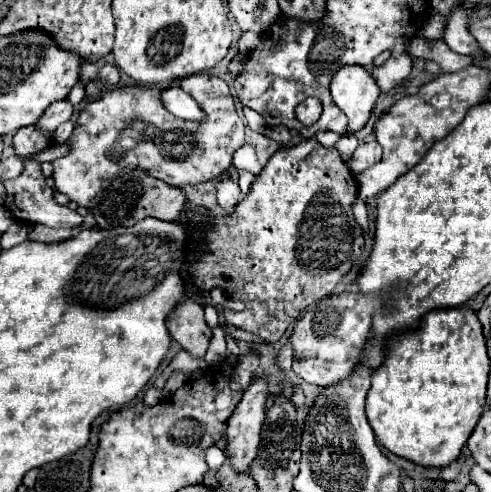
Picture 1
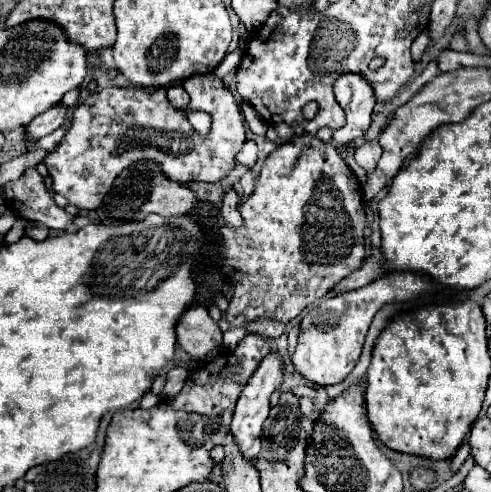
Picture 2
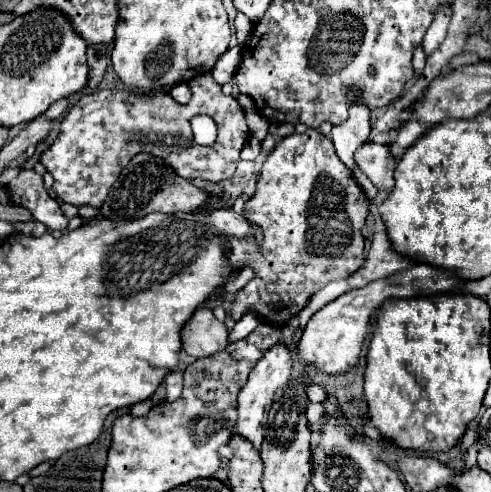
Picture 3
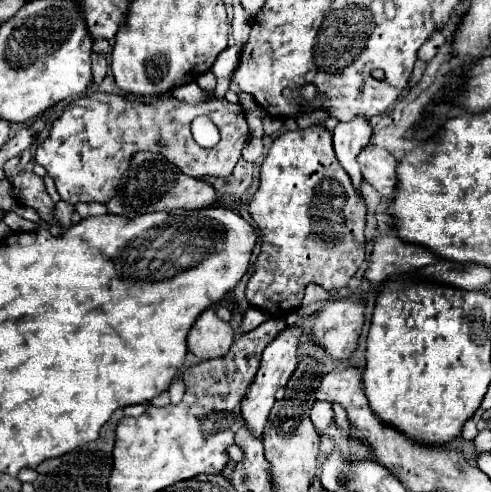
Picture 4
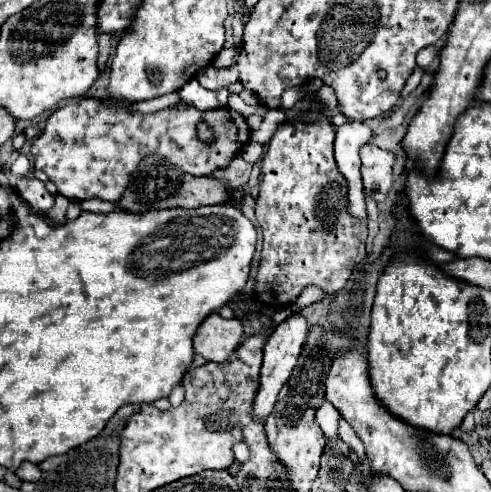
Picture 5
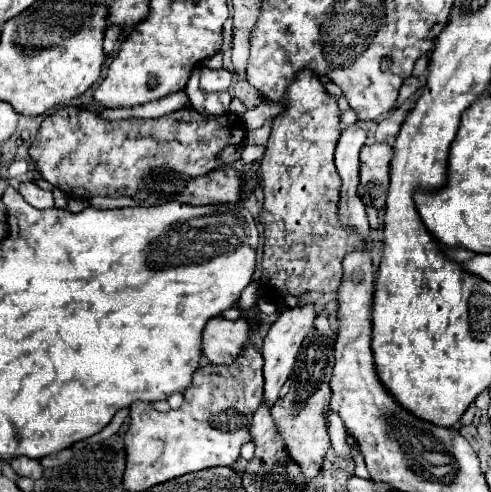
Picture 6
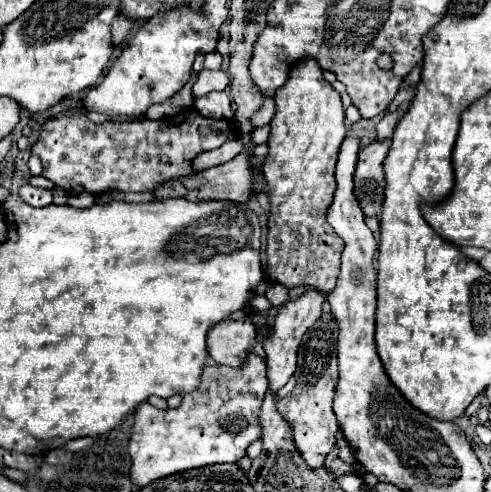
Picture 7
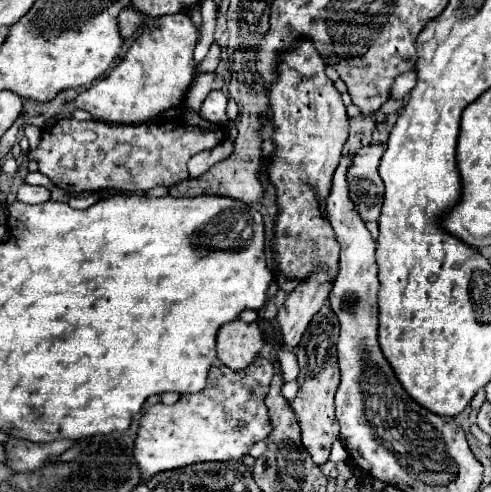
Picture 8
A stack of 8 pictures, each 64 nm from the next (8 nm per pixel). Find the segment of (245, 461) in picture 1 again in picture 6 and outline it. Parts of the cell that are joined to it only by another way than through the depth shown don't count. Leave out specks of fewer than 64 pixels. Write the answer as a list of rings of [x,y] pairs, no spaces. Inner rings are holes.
[[[300,306],[300,308],[292,308],[292,310],[284,310],[278,320],[272,324],[264,346],[262,346],[262,356],[264,356],[264,406],[274,406],[274,402],[278,400],[278,392],[282,388],[282,384],[288,380],[294,364],[296,364],[296,356],[298,350],[302,346],[302,340],[306,338],[306,334],[312,328],[316,314],[314,314],[314,306]]]

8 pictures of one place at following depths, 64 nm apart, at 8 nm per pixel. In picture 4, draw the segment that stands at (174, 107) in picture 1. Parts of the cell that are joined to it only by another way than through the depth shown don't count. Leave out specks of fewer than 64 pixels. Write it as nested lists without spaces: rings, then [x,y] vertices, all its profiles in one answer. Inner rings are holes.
[[[190,82],[190,84],[184,84],[184,86],[178,86],[172,90],[172,96],[182,100],[182,102],[190,102],[190,104],[196,104],[198,100],[204,100],[204,90],[200,86],[196,86],[196,82]]]

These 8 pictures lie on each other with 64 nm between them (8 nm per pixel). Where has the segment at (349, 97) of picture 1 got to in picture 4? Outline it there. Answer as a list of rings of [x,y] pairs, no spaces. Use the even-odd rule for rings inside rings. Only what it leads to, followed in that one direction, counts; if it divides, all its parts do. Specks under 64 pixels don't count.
[[[354,116],[350,122],[340,122],[332,130],[336,158],[340,160],[344,170],[350,174],[352,184],[358,190],[360,190],[362,174],[360,174],[360,168],[358,168],[356,156],[370,142],[370,136],[372,136],[372,128],[370,128],[366,116]]]

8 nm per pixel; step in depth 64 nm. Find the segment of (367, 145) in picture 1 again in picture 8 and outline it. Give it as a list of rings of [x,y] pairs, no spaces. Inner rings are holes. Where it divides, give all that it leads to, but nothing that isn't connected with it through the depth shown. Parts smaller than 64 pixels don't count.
[[[372,144],[354,154],[354,162],[348,170],[350,198],[356,204],[362,220],[378,220],[384,196],[384,184],[378,174],[378,162],[384,154],[384,144]]]

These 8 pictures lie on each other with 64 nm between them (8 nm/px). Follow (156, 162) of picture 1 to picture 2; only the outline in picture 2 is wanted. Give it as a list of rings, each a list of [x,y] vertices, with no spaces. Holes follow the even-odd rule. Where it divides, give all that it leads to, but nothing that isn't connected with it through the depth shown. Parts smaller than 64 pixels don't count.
[[[196,74],[190,76],[182,83],[183,88],[192,98],[194,108],[204,108],[212,116],[212,126],[206,136],[200,136],[192,124],[186,120],[184,114],[174,110],[168,104],[164,88],[146,92],[142,88],[104,88],[98,94],[92,94],[86,98],[72,114],[72,124],[64,140],[58,144],[58,148],[44,160],[48,166],[48,172],[54,180],[54,192],[68,198],[70,204],[76,208],[94,210],[100,206],[100,200],[104,198],[104,192],[110,186],[110,180],[114,180],[124,168],[140,162],[140,160],[152,160],[164,164],[164,174],[168,180],[178,184],[188,184],[192,180],[202,182],[218,182],[222,180],[236,164],[236,154],[246,142],[246,130],[244,120],[240,114],[240,108],[234,102],[232,92],[224,86],[224,82],[216,74]]]

